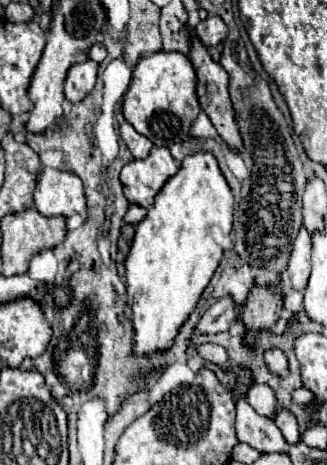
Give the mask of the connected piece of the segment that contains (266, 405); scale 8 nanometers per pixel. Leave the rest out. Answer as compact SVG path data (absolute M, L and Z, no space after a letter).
M258 385L248 393L247 401L262 417L274 419L276 413L276 393L268 385Z

